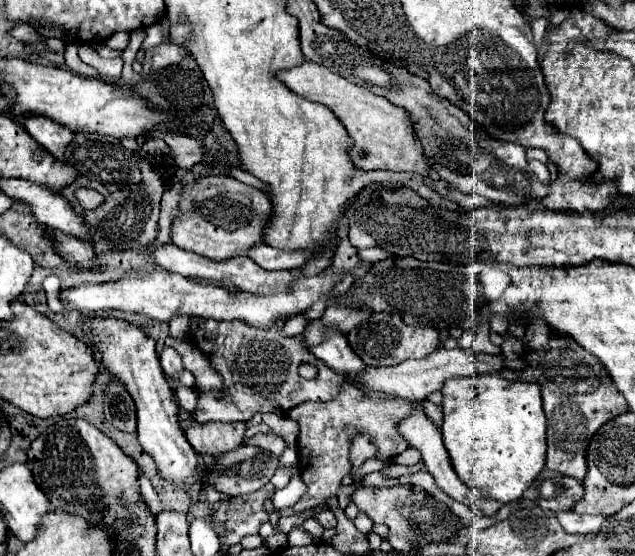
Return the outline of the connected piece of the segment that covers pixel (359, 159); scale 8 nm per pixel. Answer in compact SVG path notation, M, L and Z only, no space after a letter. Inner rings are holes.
M302 62L300 66L294 66L290 70L280 70L276 78L282 84L286 84L292 92L312 102L324 104L336 114L336 118L344 124L346 132L354 142L348 150L354 166L362 170L416 172L422 176L430 176L432 180L438 180L438 174L426 168L422 152L418 152L418 144L414 144L414 132L410 132L410 120L406 120L406 112L390 104L386 98L374 94L368 86L356 86L350 80L314 62Z

